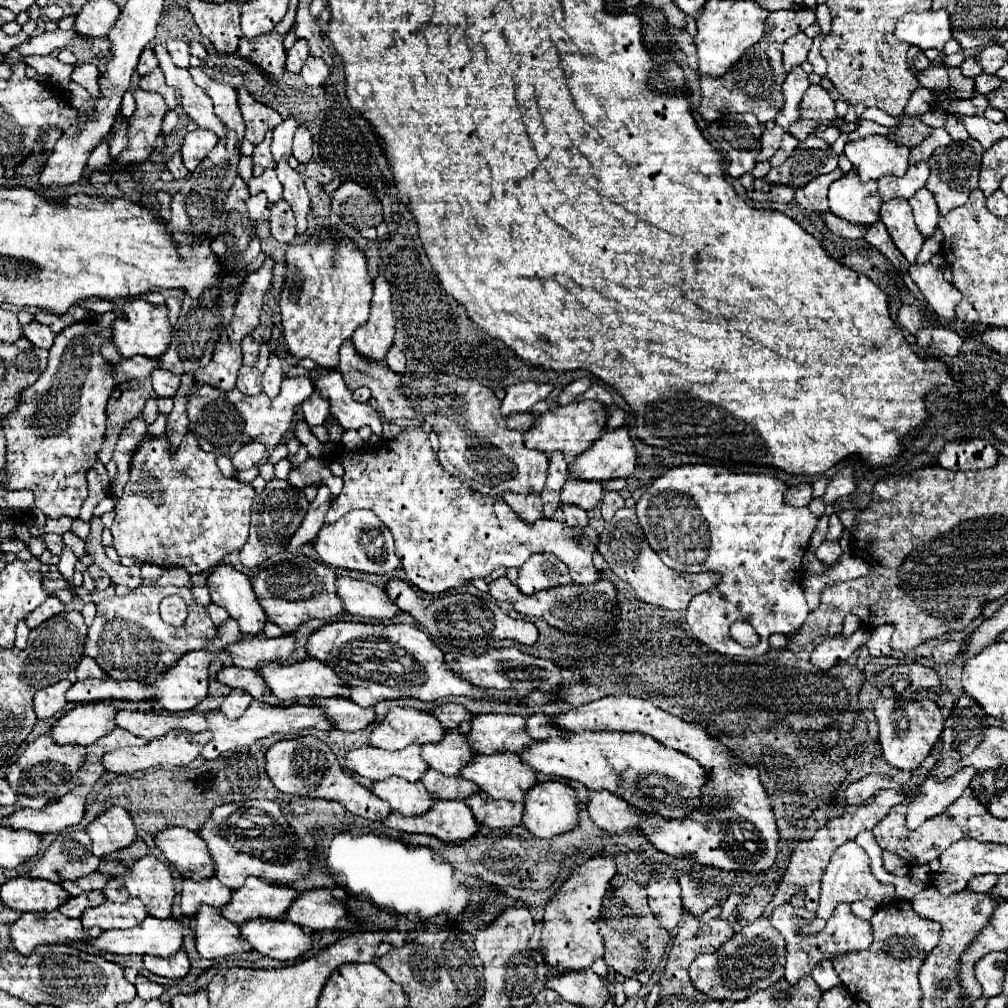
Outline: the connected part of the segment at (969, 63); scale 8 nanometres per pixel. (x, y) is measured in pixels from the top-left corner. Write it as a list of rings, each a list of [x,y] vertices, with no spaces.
[[[965,59],[959,69],[961,69],[961,73],[963,73],[965,77],[977,77],[977,75],[983,73],[981,67],[975,63],[975,59]]]

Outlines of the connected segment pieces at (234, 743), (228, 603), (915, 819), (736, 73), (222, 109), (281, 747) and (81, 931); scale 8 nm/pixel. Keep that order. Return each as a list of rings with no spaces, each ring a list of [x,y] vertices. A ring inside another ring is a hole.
[[[253,701],[249,705],[249,709],[237,719],[237,721],[229,721],[219,709],[217,711],[205,711],[205,719],[209,719],[207,729],[213,733],[211,741],[203,745],[201,757],[205,759],[215,759],[219,757],[223,751],[233,751],[239,747],[247,747],[253,741],[261,739],[261,737],[269,737],[273,733],[295,733],[295,731],[303,731],[303,729],[333,729],[331,721],[313,707],[307,705],[289,705],[289,707],[273,707],[265,701]]]
[[[219,565],[209,573],[207,589],[211,593],[211,601],[219,607],[225,607],[239,623],[243,633],[263,631],[265,611],[261,609],[247,575],[231,565]]]
[[[965,767],[945,781],[937,781],[937,777],[927,777],[921,785],[919,799],[907,805],[907,827],[917,829],[925,819],[943,813],[969,787],[973,773],[977,773],[973,767]]]
[[[807,7],[801,9],[783,9],[769,13],[765,21],[765,35],[759,43],[755,43],[751,49],[747,49],[741,59],[719,79],[713,77],[701,77],[701,103],[699,113],[705,121],[715,121],[723,113],[753,113],[761,123],[773,121],[777,113],[781,111],[781,105],[785,103],[781,85],[785,81],[787,71],[781,63],[781,47],[783,43],[815,23],[815,13]]]
[[[191,67],[191,75],[193,75],[195,83],[211,97],[217,117],[229,129],[235,129],[237,131],[237,141],[241,141],[243,133],[245,133],[245,123],[243,123],[239,107],[237,107],[237,93],[235,93],[235,89],[231,85],[217,83],[201,67]]]
[[[305,735],[305,737],[273,743],[265,753],[265,769],[267,769],[271,783],[283,793],[337,801],[353,815],[359,815],[359,817],[365,817],[371,821],[385,819],[391,813],[389,805],[385,801],[377,799],[369,789],[361,787],[353,779],[353,775],[339,765],[333,751],[315,735]]]
[[[23,913],[21,919],[9,925],[13,947],[21,955],[31,955],[37,945],[45,943],[73,943],[87,937],[97,937],[101,929],[85,929],[79,919],[53,913]]]

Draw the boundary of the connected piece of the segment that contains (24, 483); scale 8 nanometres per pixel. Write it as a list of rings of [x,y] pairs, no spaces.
[[[97,319],[77,321],[55,335],[55,343],[49,349],[49,365],[45,373],[21,395],[19,407],[5,419],[7,437],[7,489],[31,489],[35,493],[35,507],[47,517],[77,517],[87,497],[85,471],[97,463],[97,451],[101,449],[105,435],[105,405],[115,387],[109,373],[109,361],[101,357],[101,345],[113,341],[113,327],[101,329]]]

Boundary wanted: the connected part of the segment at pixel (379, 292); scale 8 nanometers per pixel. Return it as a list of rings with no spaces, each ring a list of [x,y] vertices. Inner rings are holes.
[[[377,273],[369,319],[365,325],[355,329],[351,341],[363,357],[383,359],[393,343],[393,335],[395,335],[395,317],[393,317],[391,287],[385,275]]]

